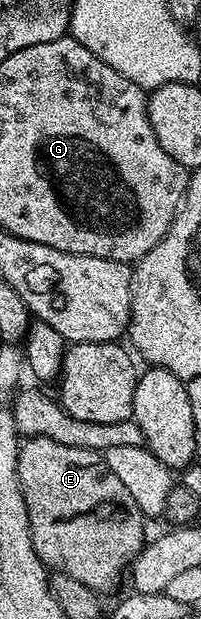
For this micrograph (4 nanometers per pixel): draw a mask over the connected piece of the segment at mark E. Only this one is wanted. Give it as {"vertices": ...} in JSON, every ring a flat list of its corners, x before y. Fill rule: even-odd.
{"vertices":[[47,437,26,438,17,453,17,476,26,505,31,545,42,565,50,572,66,575,85,585,89,591,109,591,121,579,121,570,128,568,147,542,141,510,131,501,131,493,111,473,100,451,59,445]]}

